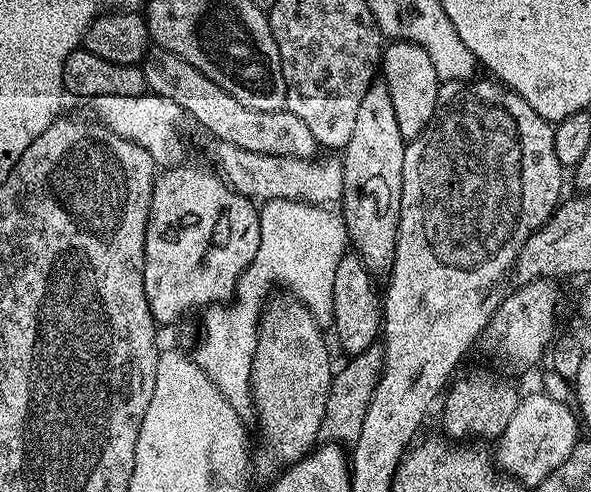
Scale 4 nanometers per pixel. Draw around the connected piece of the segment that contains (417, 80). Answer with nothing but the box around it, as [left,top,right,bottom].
[382,40,442,142]

